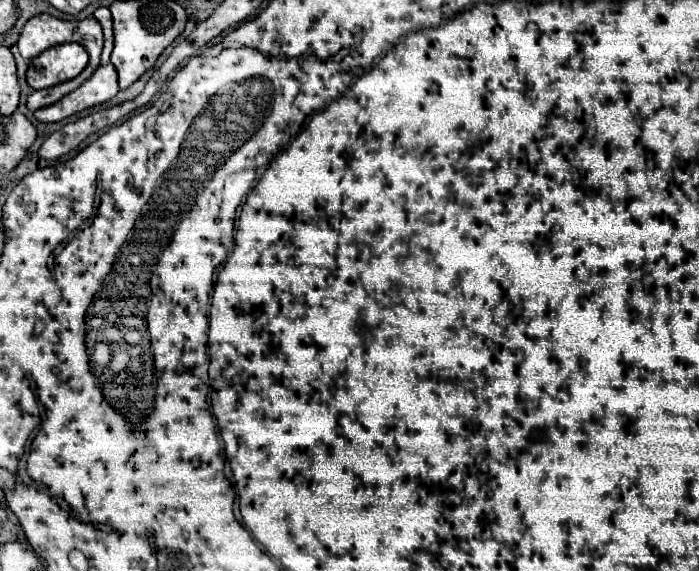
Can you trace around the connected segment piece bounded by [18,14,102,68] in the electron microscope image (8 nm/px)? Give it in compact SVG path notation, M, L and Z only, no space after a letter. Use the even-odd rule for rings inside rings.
M38 14L34 18L30 18L22 32L20 32L20 40L18 40L18 50L24 58L34 58L40 52L44 52L50 46L56 44L64 44L64 42L78 42L86 48L88 56L90 56L90 66L96 68L100 62L100 52L102 52L102 26L98 24L96 18L84 18L84 20L60 20L54 18L50 14Z

